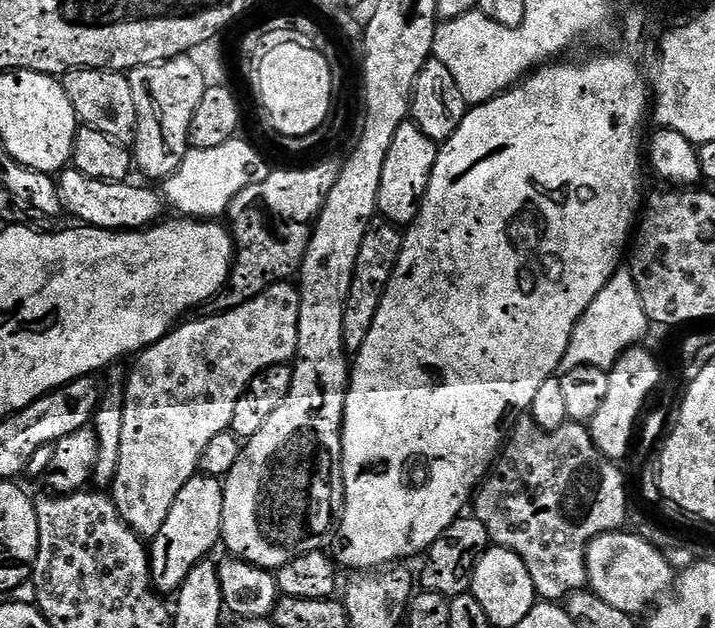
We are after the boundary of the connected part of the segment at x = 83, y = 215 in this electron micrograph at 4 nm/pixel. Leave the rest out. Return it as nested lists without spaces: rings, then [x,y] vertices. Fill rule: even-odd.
[[[69,166],[59,173],[58,187],[60,201],[64,204],[64,212],[72,215],[73,221],[89,228],[101,228],[107,232],[135,232],[155,225],[166,209],[166,201],[159,191],[152,188],[139,188],[133,182],[113,182],[111,180],[95,180],[84,176]]]

